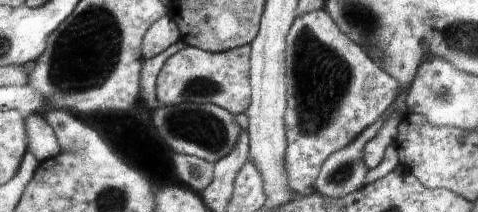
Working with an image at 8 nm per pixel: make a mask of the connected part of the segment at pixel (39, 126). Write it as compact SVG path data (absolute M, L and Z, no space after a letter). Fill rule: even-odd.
M36 113L27 117L29 150L44 163L45 160L60 156L63 152L58 135L45 114Z

